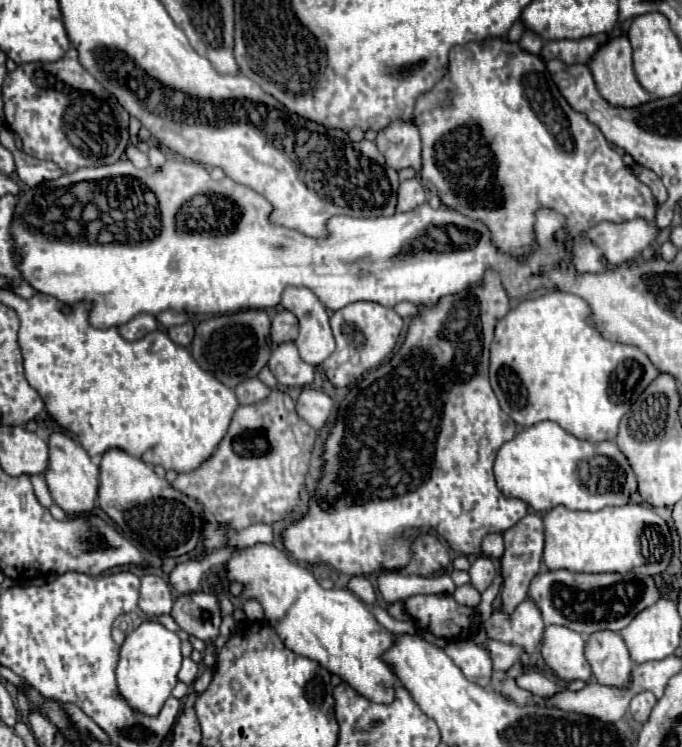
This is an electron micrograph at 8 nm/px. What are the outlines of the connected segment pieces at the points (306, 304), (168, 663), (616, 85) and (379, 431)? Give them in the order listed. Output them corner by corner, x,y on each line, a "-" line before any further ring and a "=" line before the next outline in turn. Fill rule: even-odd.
287,287
281,305
299,319
299,335
295,345
301,359
315,367
321,365
335,351
335,339
323,303
311,289
=
143,621
135,631
127,635
125,643
121,645
117,663
117,687
131,709
149,717
155,717
161,711
179,681
177,673
183,659
179,645
181,641
177,633
165,629
155,621
=
615,35
615,37
609,37
607,43
603,43
591,57
589,61
589,69
595,77
595,83
597,83
597,89
599,93
611,101
611,105
627,105
627,107
635,107
635,105
641,105
641,103
647,103
651,99
651,95
639,85
637,77
635,77
635,71
633,71
633,59
631,59
631,43
625,35
=
487,273
481,287
469,289
467,293
459,293
455,297
443,297
443,301
439,301
439,305
433,305
433,307
419,305
419,309
421,309
419,315
413,317
413,321
409,325
405,343
393,355
393,359
379,365
377,369
369,371
363,381
359,381
357,385
353,385
349,389
349,393
337,407
335,425
331,425
329,435
323,443
323,471
321,471
321,477
317,479
317,489
309,499
309,509
299,521
289,523
281,535
287,553
291,553
291,557
299,563
331,567
337,573
345,573
349,577
369,577
371,573
379,573
379,571
403,569
411,561
411,543
413,543
409,537
403,537
403,535
405,535
405,531
411,531
411,529
413,531
427,531
427,529
431,531
433,529
437,535
447,539
447,543
453,551
457,551
461,555
477,555
477,553
481,553
481,539
485,535
503,533
505,529
515,525
519,519
523,519
529,511
525,501
503,495
503,491
497,487
497,481
493,475
493,463
495,463
497,451
501,449
503,443
511,441
517,431
515,421
511,421
511,417
507,417
507,413
501,411
499,401
489,385
489,375
487,375
489,345
493,341
495,321
499,321
499,317
505,317
511,309
509,297
503,291
503,287
499,285
499,277
495,277
495,273
-
337,483
343,487
341,493
335,493

